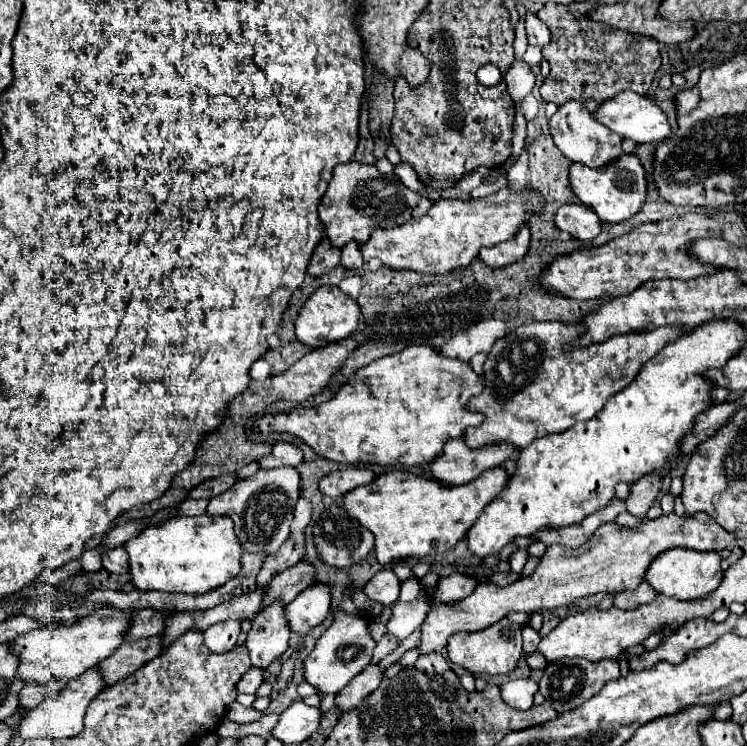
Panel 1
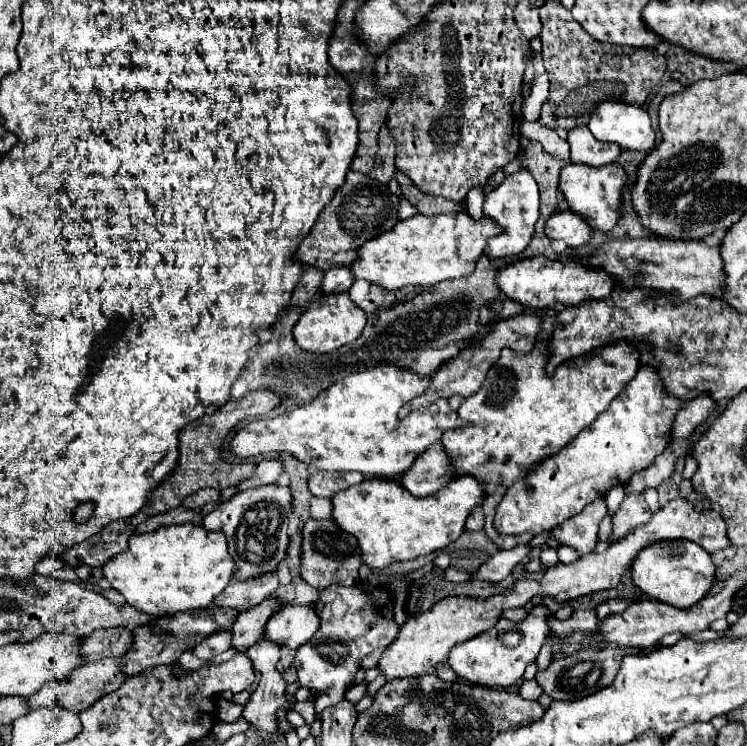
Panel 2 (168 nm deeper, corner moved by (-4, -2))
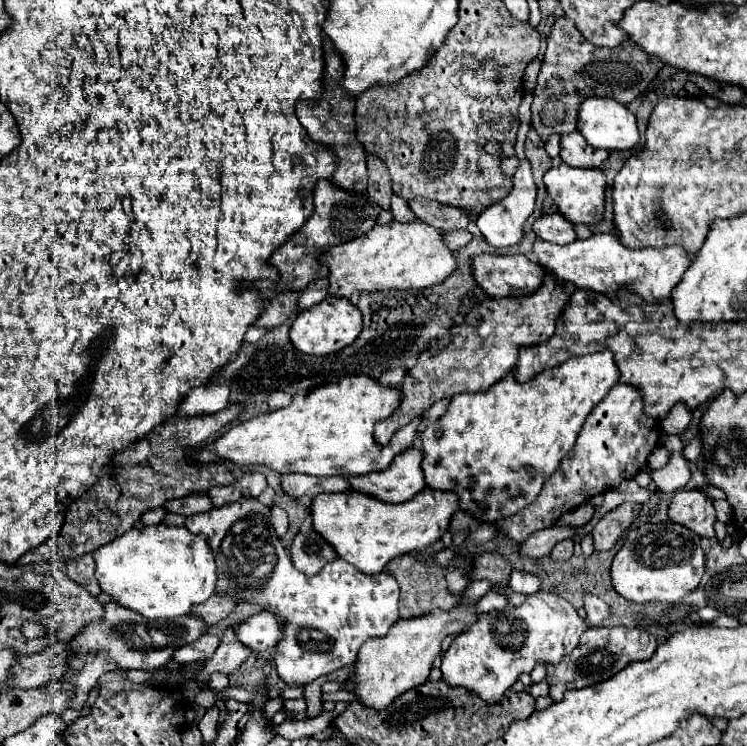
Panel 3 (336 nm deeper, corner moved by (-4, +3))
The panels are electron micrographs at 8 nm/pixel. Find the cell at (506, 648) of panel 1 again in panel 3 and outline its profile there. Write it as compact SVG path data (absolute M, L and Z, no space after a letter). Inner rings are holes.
M555 593L529 595L523 605L513 607L513 621L501 613L483 613L449 645L441 657L443 681L451 687L465 687L485 703L499 703L503 693L511 689L521 673L531 673L541 661L555 665L563 655L569 655L579 637L591 629L573 609L573 605Z

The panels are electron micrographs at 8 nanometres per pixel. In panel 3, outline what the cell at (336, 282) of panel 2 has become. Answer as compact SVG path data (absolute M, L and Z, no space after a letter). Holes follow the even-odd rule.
M317 279L313 283L309 283L309 287L305 287L305 291L301 291L299 295L299 309L309 309L317 303L321 303L327 297L327 279Z

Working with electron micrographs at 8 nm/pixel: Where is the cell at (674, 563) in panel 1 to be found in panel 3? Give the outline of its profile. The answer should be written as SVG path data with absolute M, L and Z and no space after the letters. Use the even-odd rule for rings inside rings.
M637 523L629 529L623 547L611 563L611 585L627 601L633 603L681 603L683 595L691 593L705 573L705 553L699 537L677 523Z

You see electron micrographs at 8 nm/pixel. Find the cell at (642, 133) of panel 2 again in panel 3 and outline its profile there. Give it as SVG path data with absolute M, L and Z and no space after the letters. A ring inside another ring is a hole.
M601 97L585 99L577 113L577 131L585 137L585 141L591 147L605 149L605 151L625 151L625 149L633 149L639 143L635 115L625 105L613 99L601 99Z

